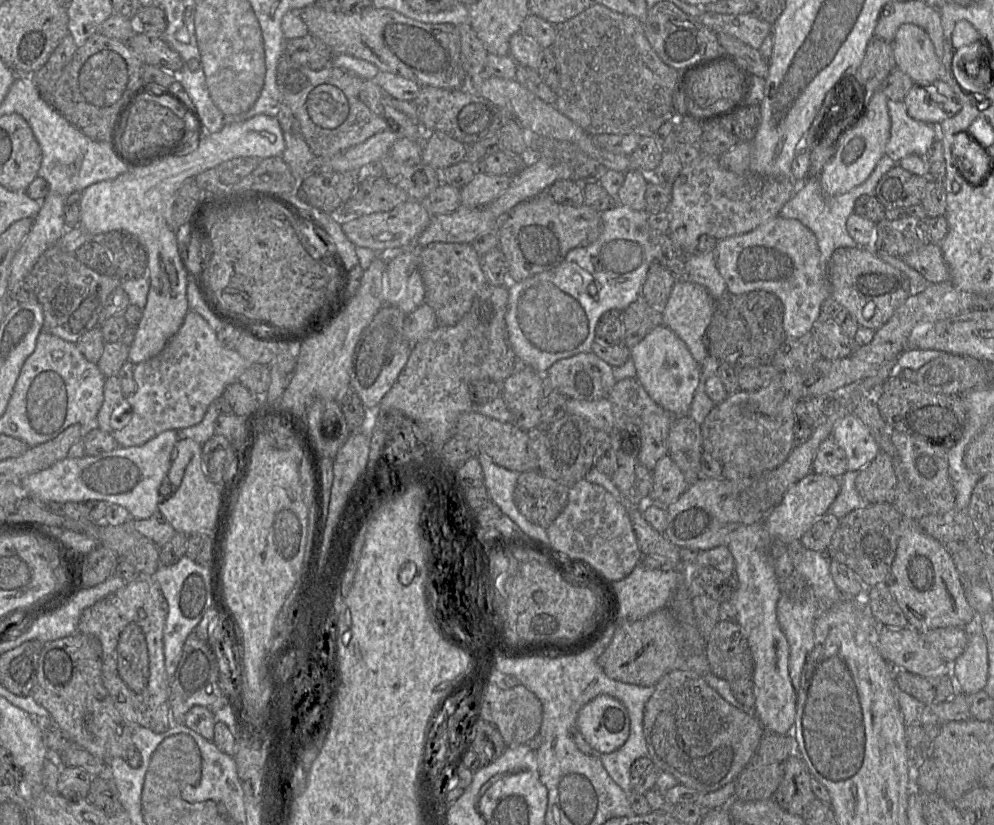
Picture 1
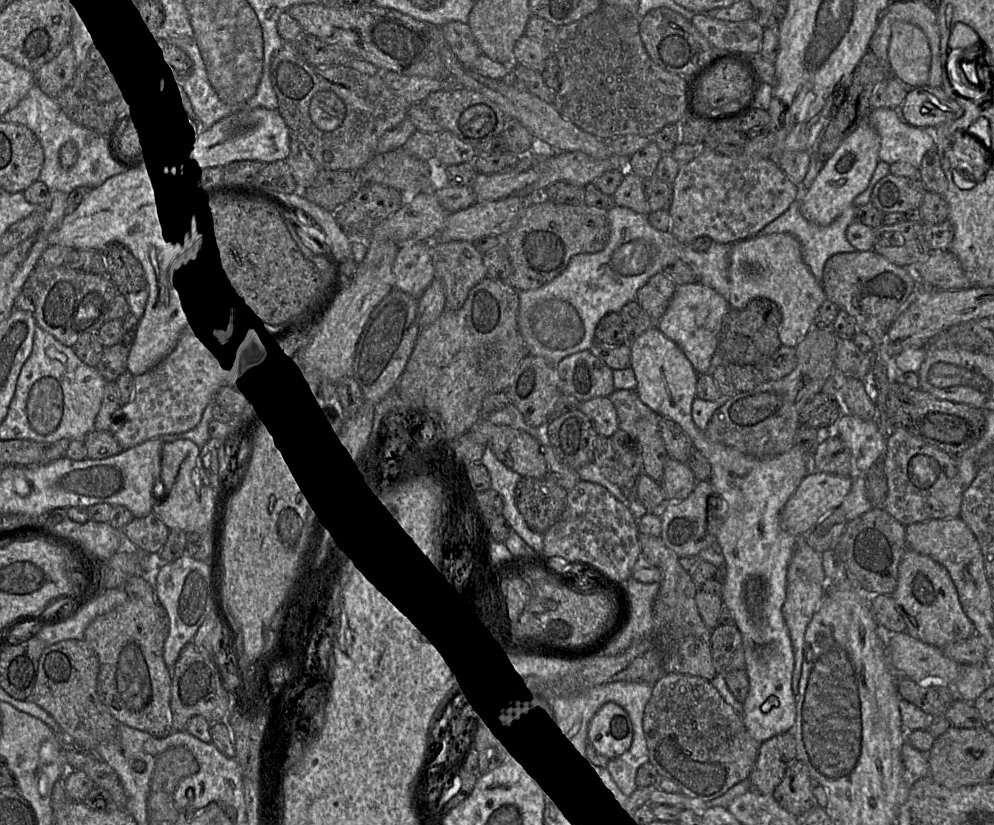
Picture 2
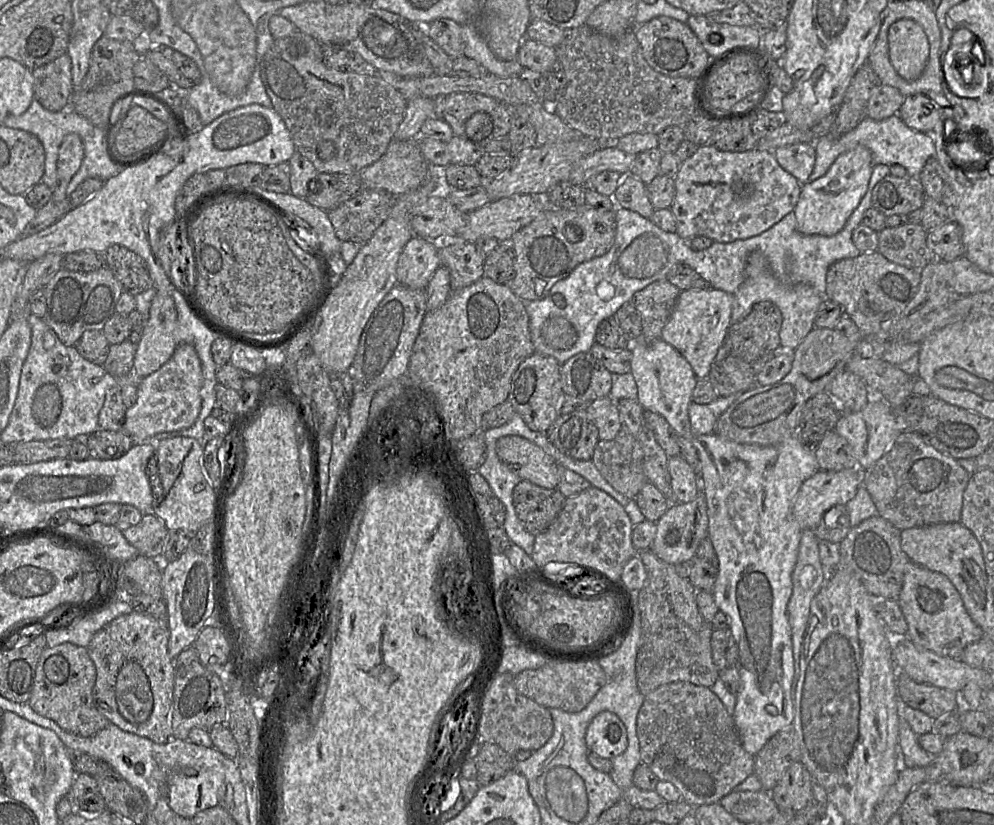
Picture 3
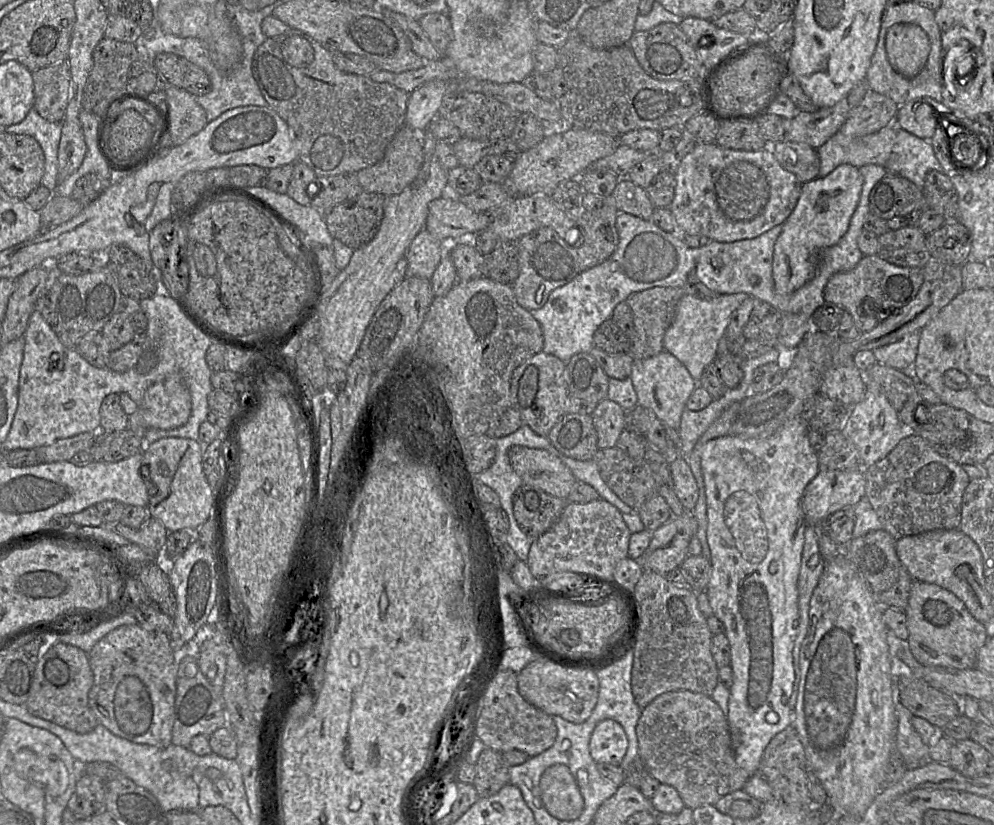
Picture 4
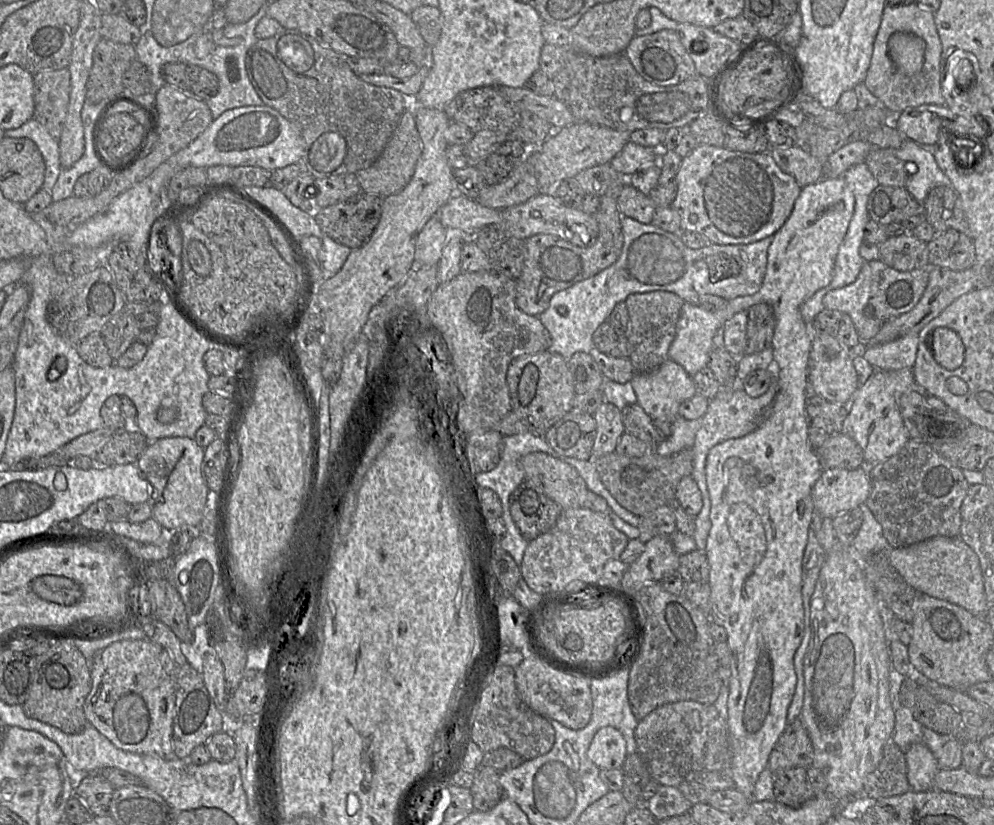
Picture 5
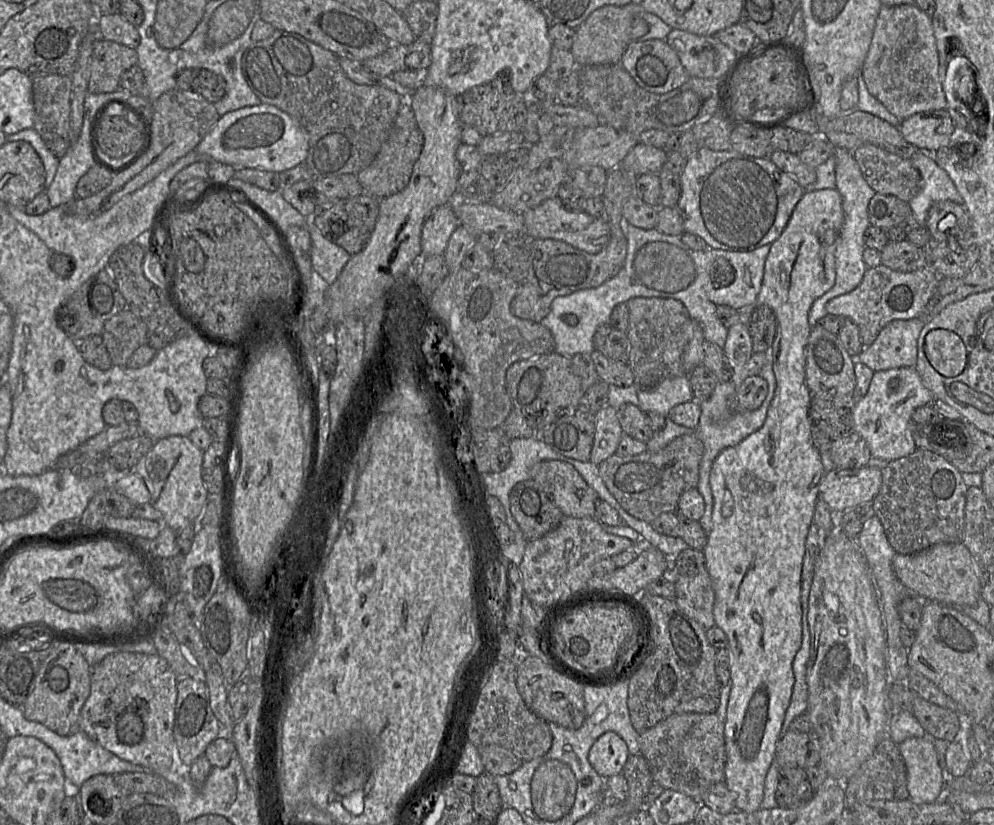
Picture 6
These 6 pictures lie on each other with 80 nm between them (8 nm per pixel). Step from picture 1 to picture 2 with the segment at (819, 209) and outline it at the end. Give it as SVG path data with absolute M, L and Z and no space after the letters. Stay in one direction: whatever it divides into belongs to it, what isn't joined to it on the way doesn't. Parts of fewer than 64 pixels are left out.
M884 161L877 163L876 169L865 191L859 194L853 202L829 225L822 226L808 221L800 211L800 199L795 200L790 207L774 221L766 225L756 235L769 235L775 233L788 233L797 238L801 244L802 257L816 280L822 284L823 271L827 260L834 254L854 252L846 236L847 227L856 219L856 211L860 206L871 202L871 194L875 184L890 173L890 165Z

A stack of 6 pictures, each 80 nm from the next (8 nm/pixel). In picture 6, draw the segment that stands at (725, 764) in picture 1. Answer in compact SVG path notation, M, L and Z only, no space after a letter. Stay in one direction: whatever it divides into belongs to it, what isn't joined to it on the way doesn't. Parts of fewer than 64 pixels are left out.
M716 713L674 714L639 734L640 753L648 763L652 780L664 789L679 791L696 801L711 785L724 782L724 721Z

